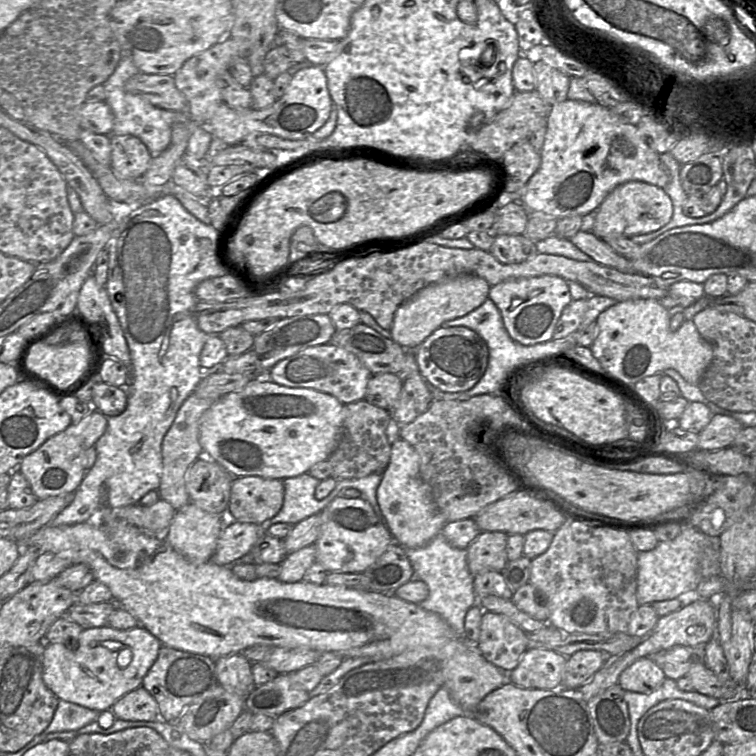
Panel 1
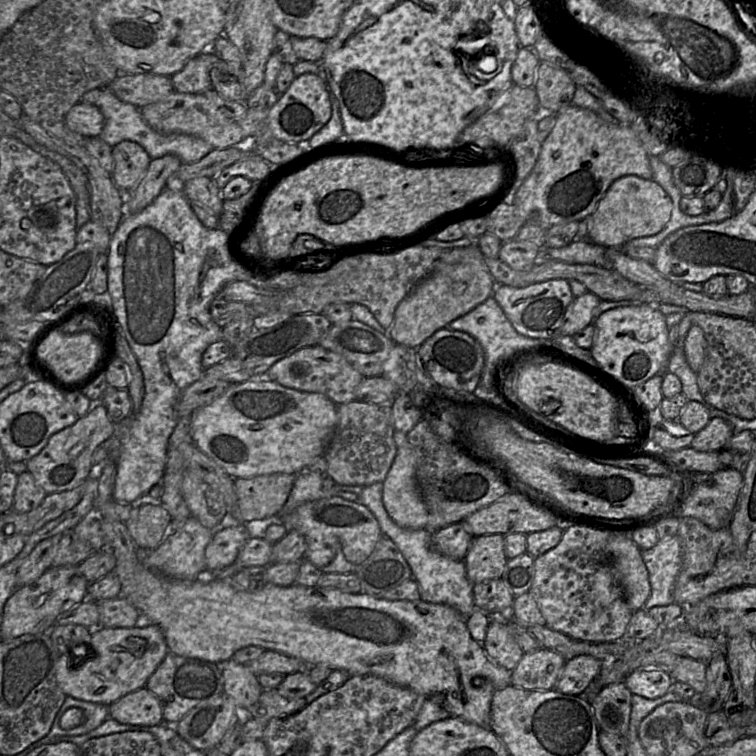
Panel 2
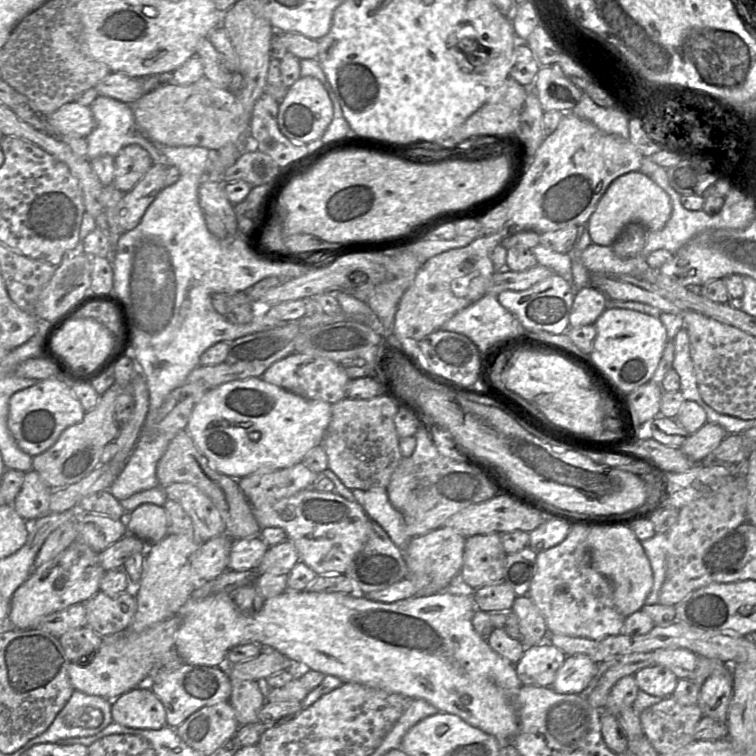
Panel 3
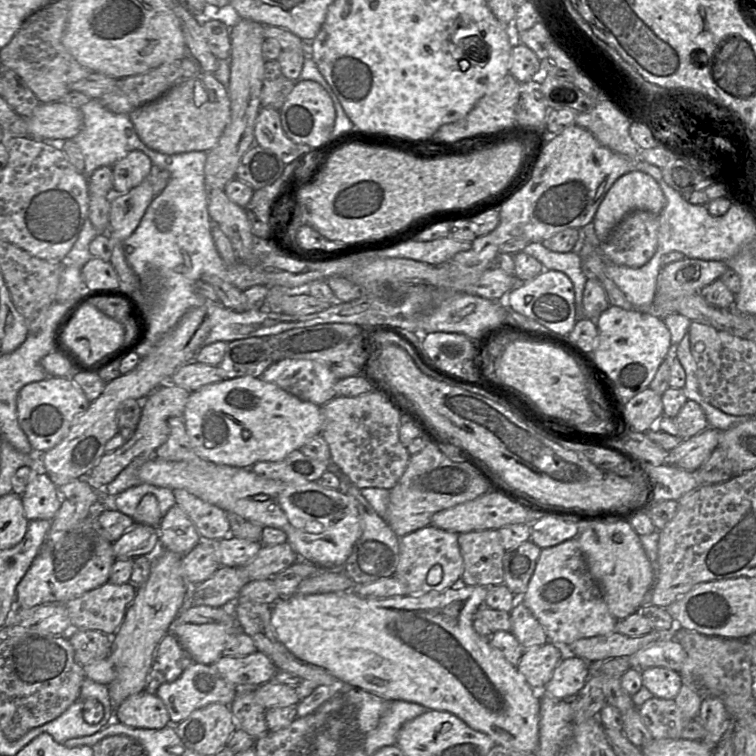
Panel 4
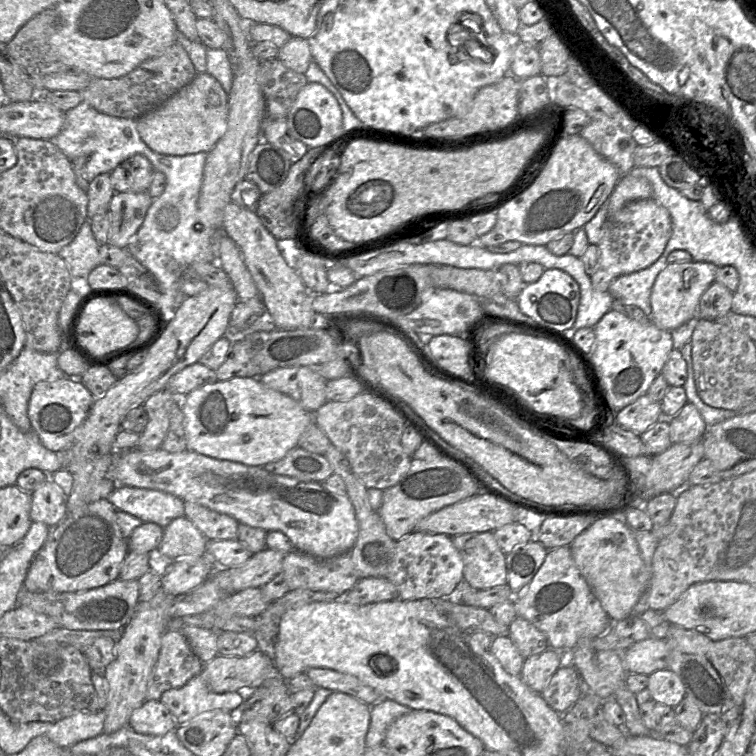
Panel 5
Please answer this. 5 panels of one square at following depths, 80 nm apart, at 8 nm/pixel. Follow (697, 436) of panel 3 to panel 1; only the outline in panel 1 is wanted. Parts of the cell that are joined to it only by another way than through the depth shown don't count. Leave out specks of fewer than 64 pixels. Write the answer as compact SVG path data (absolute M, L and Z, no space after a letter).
M714 414L709 424L698 433L697 449L713 451L731 447L743 427L733 417Z

